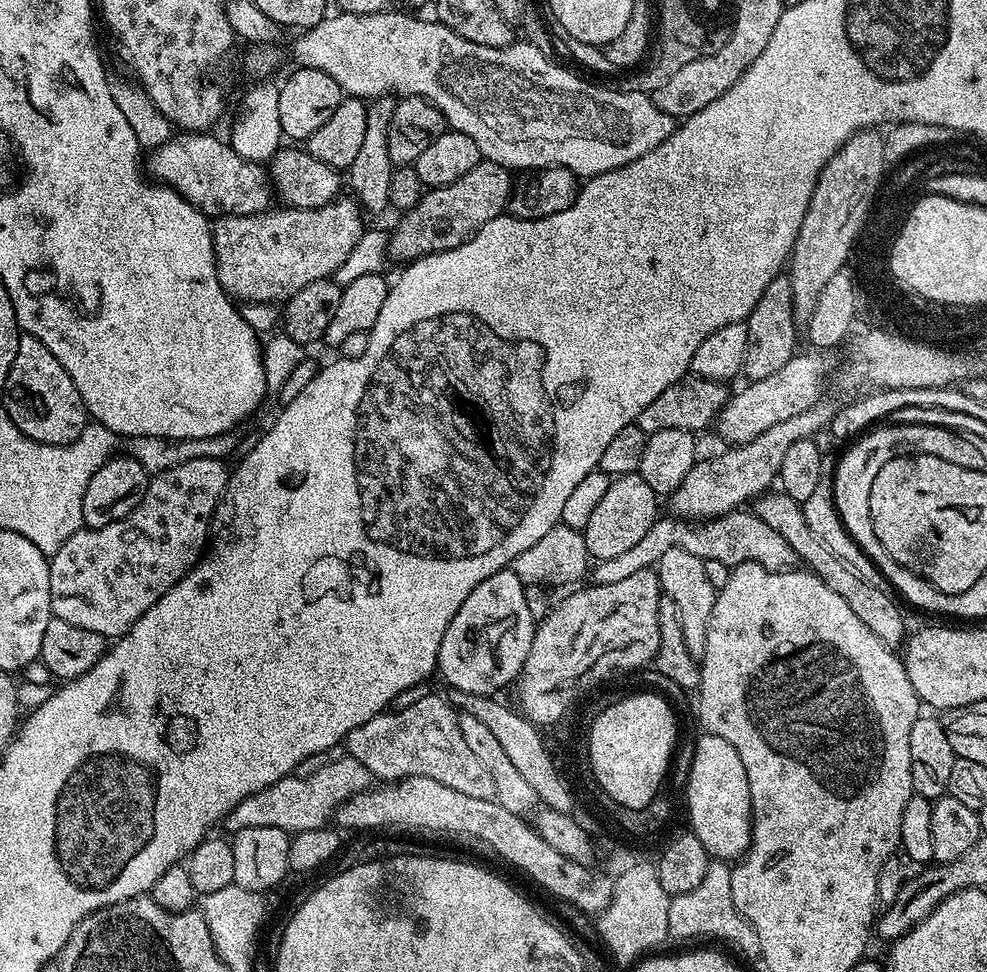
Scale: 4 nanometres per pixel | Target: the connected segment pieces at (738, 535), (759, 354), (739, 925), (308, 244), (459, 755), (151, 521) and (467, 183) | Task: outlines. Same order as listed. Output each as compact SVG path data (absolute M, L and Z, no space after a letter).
M735 510L724 516L714 517L703 522L685 522L679 518L658 518L650 530L646 530L643 538L639 539L630 550L618 554L616 558L601 560L591 569L590 580L592 584L609 584L622 582L622 578L630 578L630 574L638 574L638 570L652 568L660 561L666 550L687 550L699 560L713 560L726 562L729 566L737 564L760 564L771 572L782 572L793 567L798 557L794 550L778 534L758 518L755 511Z
M781 274L775 276L766 286L762 298L754 306L754 310L747 318L748 345L746 346L746 362L743 375L749 381L770 378L770 374L782 370L790 358L797 355L796 328L798 322L794 318L794 302L792 301L792 287L788 276Z
M724 862L709 863L706 876L694 890L686 890L686 894L671 897L669 902L669 937L676 940L692 940L695 936L709 936L712 940L725 940L733 944L744 956L757 955L760 943L758 934L750 926L750 922L734 906L734 898L730 890L732 868Z
M344 194L317 208L293 208L280 206L280 209L259 212L253 216L222 216L212 224L212 241L216 255L216 273L220 285L229 296L240 302L275 305L287 302L302 286L310 282L327 280L350 258L350 250L358 246L366 230L365 213L351 195Z
M431 694L406 710L385 710L348 733L347 755L362 762L380 782L395 782L411 776L434 778L434 782L442 782L442 786L450 786L450 790L458 790L458 794L491 800L496 794L494 778L490 778L486 766L482 766L470 746L466 746L460 716L449 704L437 694Z
M194 458L190 462L182 462L182 466L174 466L165 472L155 473L149 479L146 494L140 499L135 510L130 514L126 514L126 518L122 518L118 522L110 522L110 526L102 526L101 528L83 527L70 538L66 538L64 545L57 552L51 553L48 566L50 570L50 602L52 603L53 617L62 622L70 622L70 626L82 626L82 630L94 630L99 636L105 638L119 638L125 632L129 632L132 624L138 622L138 618L142 618L142 614L146 614L146 610L150 610L150 606L154 606L154 602L158 602L158 598L162 598L162 594L166 594L166 590L170 590L175 586L196 565L196 561L201 559L202 553L210 540L212 515L216 513L216 507L220 505L220 497L223 496L226 490L229 475L229 465L223 460Z
M481 159L480 164L462 174L458 182L450 182L441 188L428 188L421 200L400 216L396 229L390 232L387 255L411 262L431 252L445 252L463 244L467 237L486 226L486 222L505 215L514 191L512 176L513 173L500 164Z

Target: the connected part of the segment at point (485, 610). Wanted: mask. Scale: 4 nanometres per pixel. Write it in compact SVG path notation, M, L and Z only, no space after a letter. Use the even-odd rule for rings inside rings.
M511 567L501 572L490 574L470 594L466 594L466 602L458 606L458 614L450 618L450 626L446 626L446 634L442 634L442 646L438 650L439 675L444 675L446 683L456 692L465 692L471 696L491 697L499 688L504 688L517 679L519 672L530 654L530 646L534 642L537 617L532 615L532 605L528 602L529 589L514 574Z

